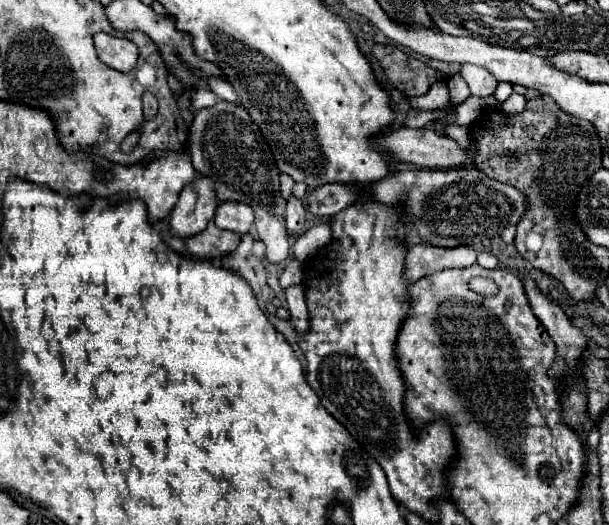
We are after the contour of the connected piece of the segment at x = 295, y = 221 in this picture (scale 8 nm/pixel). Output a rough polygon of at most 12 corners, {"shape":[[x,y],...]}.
{"shape":[[298,198],[286,200],[286,226],[298,232],[306,222],[306,208]]}

